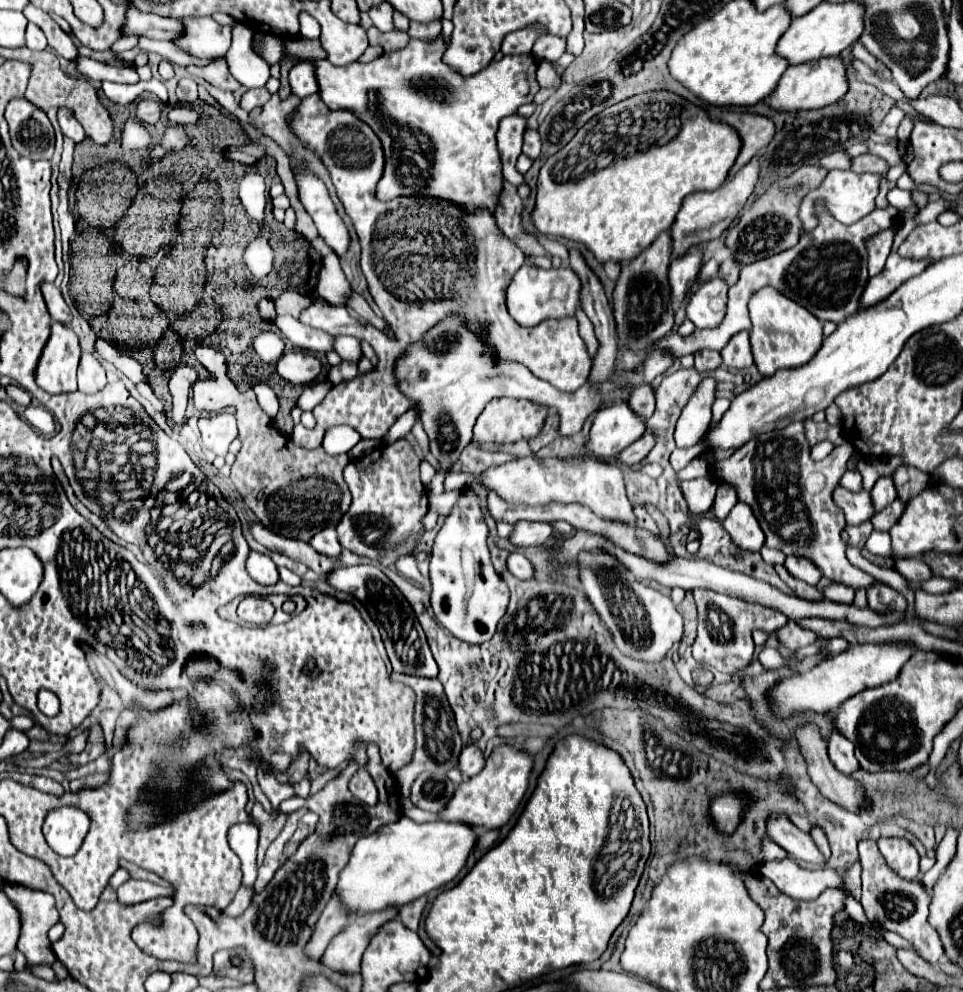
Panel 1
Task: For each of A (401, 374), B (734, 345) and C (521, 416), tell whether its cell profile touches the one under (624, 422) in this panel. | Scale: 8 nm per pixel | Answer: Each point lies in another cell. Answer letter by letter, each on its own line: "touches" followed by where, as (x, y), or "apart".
A: touches (612, 404)
B: apart
C: apart

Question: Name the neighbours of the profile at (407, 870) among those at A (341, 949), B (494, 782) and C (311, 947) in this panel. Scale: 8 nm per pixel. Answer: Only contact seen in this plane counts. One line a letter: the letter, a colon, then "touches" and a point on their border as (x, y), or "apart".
A: touches (374, 911)
B: touches (441, 820)
C: touches (342, 904)

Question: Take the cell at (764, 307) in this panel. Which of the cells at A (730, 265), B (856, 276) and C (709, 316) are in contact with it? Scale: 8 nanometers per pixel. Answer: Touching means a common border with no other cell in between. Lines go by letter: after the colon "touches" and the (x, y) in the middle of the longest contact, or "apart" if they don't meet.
A: apart
B: touches (786, 297)
C: apart

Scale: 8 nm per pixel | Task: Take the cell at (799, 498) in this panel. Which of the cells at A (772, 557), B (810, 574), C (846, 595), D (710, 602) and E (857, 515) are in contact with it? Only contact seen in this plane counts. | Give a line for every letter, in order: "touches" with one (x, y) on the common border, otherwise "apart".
A: touches (775, 548)
B: touches (807, 558)
C: touches (845, 584)
D: apart
E: touches (837, 505)

